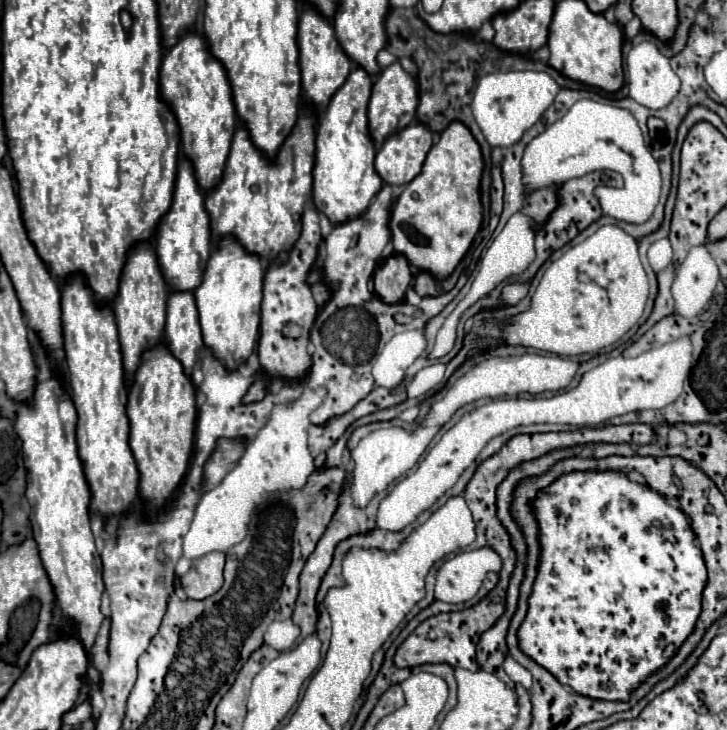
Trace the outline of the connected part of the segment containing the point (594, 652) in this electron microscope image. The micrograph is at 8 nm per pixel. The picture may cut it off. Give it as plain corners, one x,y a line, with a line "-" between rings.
586,471
586,473
562,475
556,483
552,483
548,489
544,489
538,495
538,499
534,501
534,513
540,523
542,557
540,557
538,577
532,587
532,595
528,599
530,605
528,615
518,629
520,649
528,657
532,657
538,665
548,669
562,685
574,689
578,695
590,695
590,699
610,699
610,701
630,699
630,693
634,689
638,689
652,673
656,673
668,663
668,659
664,659
664,649
668,645
674,645
678,649
694,631
696,619
700,615
702,589
706,585
706,565
700,547
696,547
694,543
694,533
690,529
686,515
678,507
670,505
662,495
658,495
650,487
632,483
624,473
616,473
616,471
604,471
604,473

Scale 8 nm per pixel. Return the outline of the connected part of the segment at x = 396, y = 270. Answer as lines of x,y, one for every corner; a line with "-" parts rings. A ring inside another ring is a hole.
402,255
388,257
374,273
374,289
384,303
400,303
410,287
410,265

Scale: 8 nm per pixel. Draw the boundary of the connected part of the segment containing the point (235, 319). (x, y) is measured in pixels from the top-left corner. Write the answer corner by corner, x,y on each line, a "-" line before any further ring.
222,239
218,249
208,259
202,285
194,291
204,345
218,361
222,361
226,371
236,371
240,365
244,365
256,347
262,281
264,267
260,257
246,253
232,239

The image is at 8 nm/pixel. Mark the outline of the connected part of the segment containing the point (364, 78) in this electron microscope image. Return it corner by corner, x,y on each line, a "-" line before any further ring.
354,69
346,83
334,93
324,115
320,115
316,131
316,153
314,153
314,185
312,203
324,213
332,225
358,219
370,207
370,201
382,189
382,179
374,169
374,143
368,135
368,101
370,101
372,77
364,69

